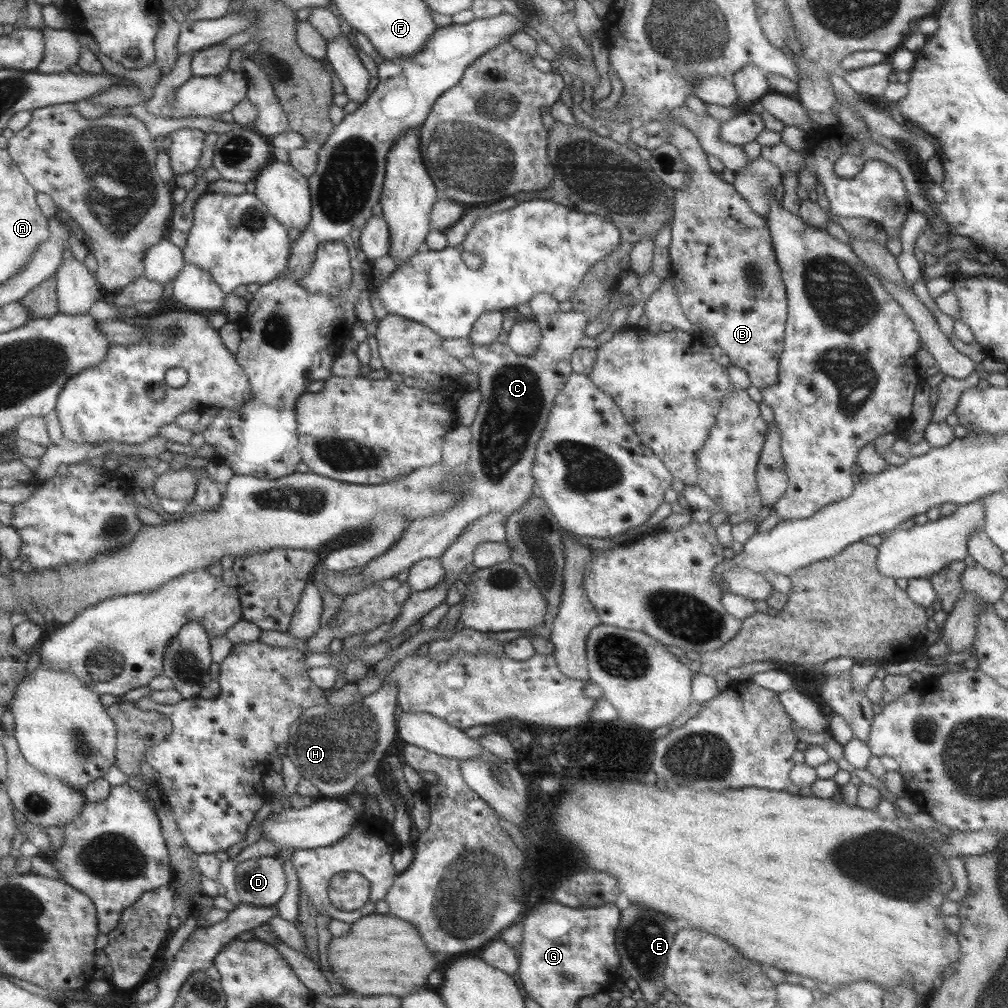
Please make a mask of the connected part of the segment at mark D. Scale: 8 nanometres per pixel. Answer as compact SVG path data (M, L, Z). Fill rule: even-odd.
M276 856L249 858L236 864L234 885L241 903L275 905L285 892L287 878Z

